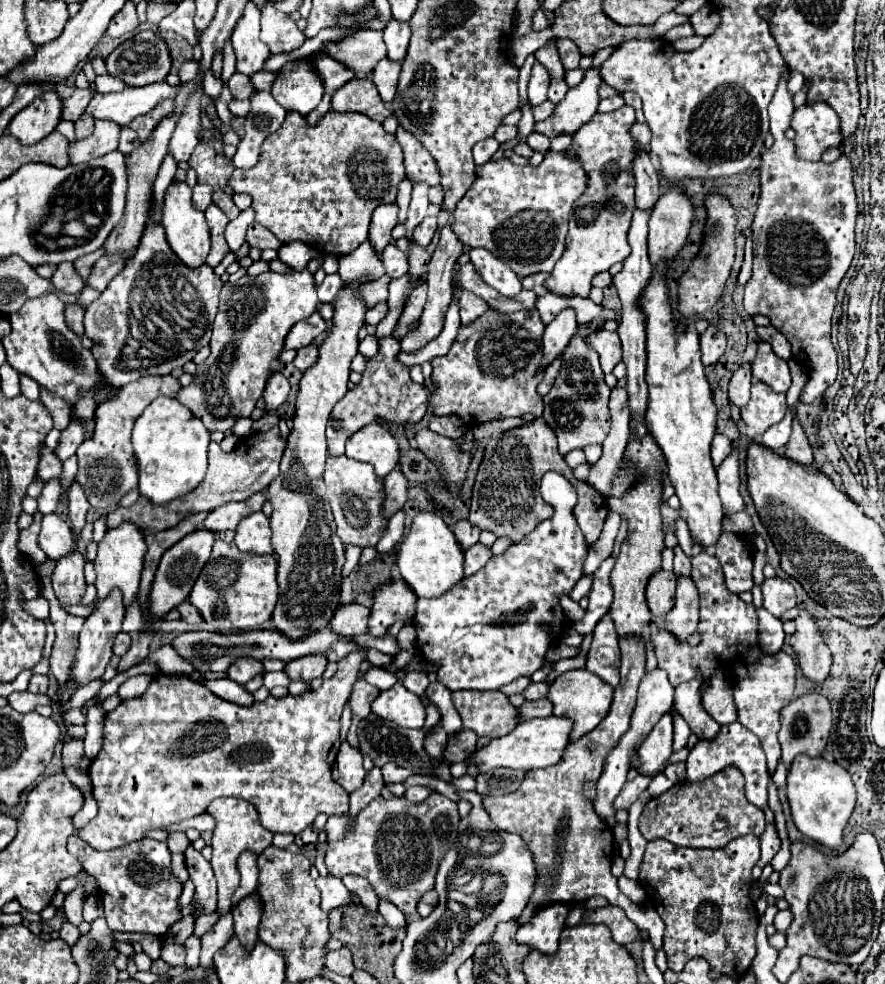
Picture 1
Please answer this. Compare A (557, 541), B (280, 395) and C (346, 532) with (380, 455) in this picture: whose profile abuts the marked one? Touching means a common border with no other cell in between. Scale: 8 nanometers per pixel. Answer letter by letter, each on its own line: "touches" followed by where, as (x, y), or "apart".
A: apart
B: apart
C: touches (365, 462)

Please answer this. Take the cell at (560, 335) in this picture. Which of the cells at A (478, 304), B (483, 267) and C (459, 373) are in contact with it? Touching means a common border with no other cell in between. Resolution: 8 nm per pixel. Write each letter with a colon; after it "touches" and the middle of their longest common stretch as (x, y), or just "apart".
A: apart
B: apart
C: touches (541, 346)

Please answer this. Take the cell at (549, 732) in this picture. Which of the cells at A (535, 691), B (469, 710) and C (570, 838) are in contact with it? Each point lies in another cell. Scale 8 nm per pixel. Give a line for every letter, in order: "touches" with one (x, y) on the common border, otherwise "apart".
A: apart
B: touches (507, 733)
C: touches (552, 764)

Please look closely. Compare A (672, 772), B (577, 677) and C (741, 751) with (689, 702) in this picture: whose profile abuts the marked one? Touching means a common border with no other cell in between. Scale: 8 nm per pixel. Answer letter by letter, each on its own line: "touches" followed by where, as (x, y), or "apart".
A: apart
B: apart
C: touches (713, 737)

